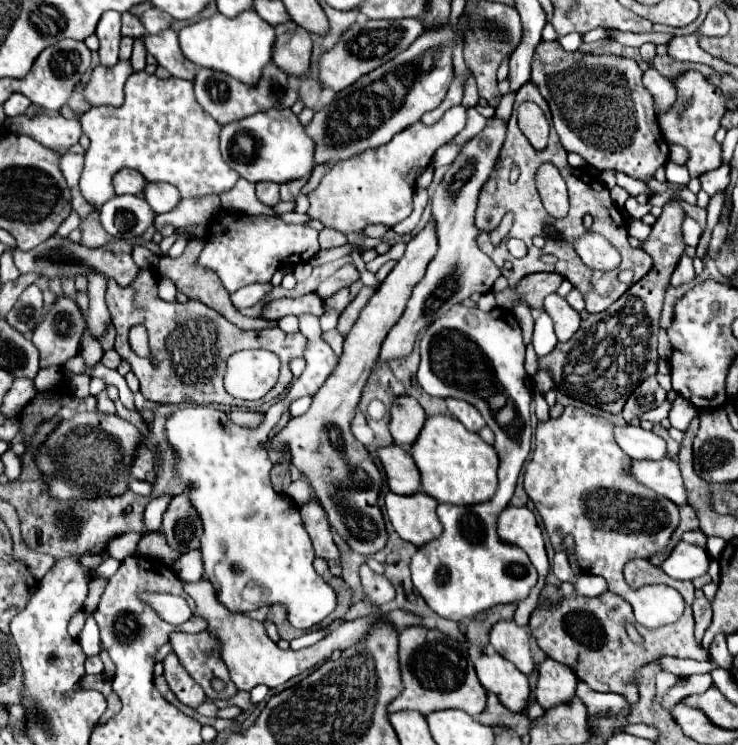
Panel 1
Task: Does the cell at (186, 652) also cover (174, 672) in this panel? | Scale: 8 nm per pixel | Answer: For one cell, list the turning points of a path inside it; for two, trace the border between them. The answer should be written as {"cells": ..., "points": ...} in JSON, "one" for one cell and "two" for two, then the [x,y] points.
{"cells":"two","points":[[172,653],[177,655],[181,666],[187,670],[189,676],[198,685],[201,685],[201,688],[205,691],[206,698]]}

